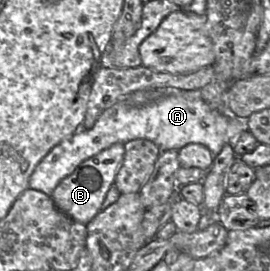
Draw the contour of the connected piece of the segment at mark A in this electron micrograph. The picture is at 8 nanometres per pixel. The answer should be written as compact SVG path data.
M198 90L165 95L169 96L146 106L136 107L118 101L104 110L92 128L79 129L51 149L31 174L28 188L51 197L56 186L72 174L79 164L115 143L147 139L154 142L161 151L179 151L188 144L197 143L207 147L216 156L225 144L233 142L240 133L247 131L245 120L212 109L203 101Z

